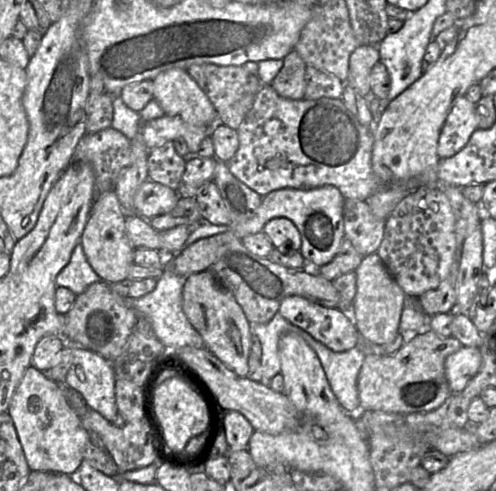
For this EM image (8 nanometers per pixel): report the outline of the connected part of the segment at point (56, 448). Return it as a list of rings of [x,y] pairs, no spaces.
[[[29,366],[12,397],[8,414],[13,420],[26,461],[31,471],[75,474],[83,461],[89,433],[67,402],[57,382]]]

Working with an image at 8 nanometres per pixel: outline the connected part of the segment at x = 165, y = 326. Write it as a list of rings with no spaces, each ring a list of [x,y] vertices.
[[[170,270],[156,280],[155,289],[140,297],[130,300],[130,306],[139,316],[147,318],[158,339],[163,343],[166,350],[173,350],[184,346],[204,348],[204,341],[197,330],[187,319],[182,307],[182,291],[185,276],[180,276]]]

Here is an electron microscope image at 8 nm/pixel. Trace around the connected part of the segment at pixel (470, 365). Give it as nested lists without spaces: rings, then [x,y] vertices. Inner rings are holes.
[[[462,346],[458,351],[447,356],[444,367],[451,393],[462,391],[469,380],[478,372],[480,366],[479,347]]]

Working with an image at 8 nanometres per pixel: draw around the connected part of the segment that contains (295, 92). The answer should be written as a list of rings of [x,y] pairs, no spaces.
[[[295,50],[282,60],[283,66],[272,81],[271,86],[281,97],[292,100],[304,99],[307,64]]]

